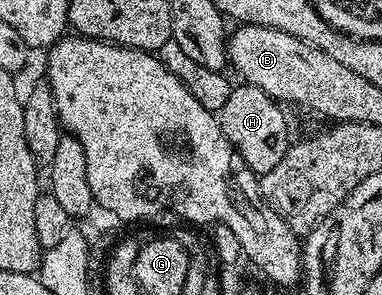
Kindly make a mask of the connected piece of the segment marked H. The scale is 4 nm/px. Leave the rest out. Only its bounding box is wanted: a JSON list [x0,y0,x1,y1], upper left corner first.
[218,82,290,178]

